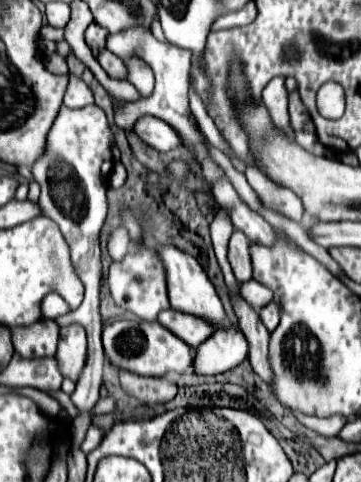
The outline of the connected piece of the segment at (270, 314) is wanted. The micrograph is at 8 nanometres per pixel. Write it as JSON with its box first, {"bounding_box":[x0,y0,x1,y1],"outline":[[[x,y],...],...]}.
{"bounding_box":[259,303,279,331],"outline":[[[269,303],[267,307],[261,309],[259,317],[263,319],[263,325],[267,327],[267,331],[273,331],[279,323],[279,305],[277,303]]]}

